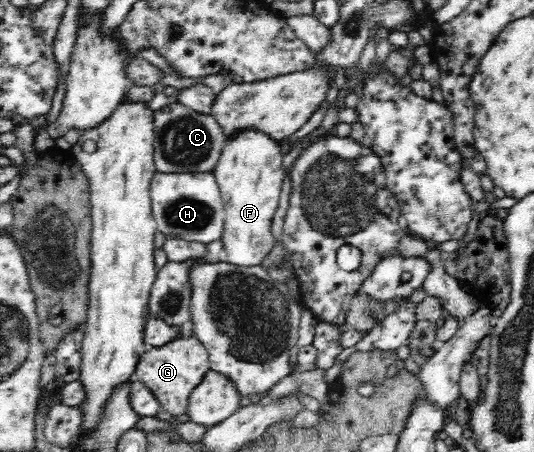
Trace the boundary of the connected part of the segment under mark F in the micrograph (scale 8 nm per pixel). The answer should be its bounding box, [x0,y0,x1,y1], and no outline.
[213,129,286,266]

